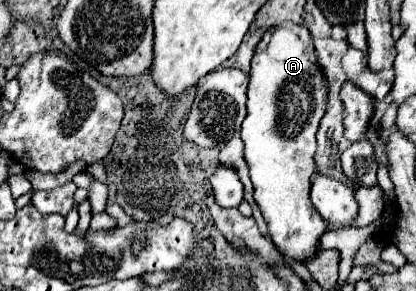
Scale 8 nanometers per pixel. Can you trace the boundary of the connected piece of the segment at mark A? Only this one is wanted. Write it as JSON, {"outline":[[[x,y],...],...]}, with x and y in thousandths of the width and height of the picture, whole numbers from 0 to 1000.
{"outline":[[[683,82],[639,110],[606,199],[596,399],[582,419],[582,488],[611,632],[611,687],[644,770],[644,811],[678,880],[716,900],[755,887],[769,811],[788,790],[784,763],[837,784],[861,735],[861,694],[841,639],[769,598],[750,625],[760,584],[750,543],[760,522],[760,447],[779,399],[784,323],[788,289],[760,213],[740,103],[731,89]]]}

